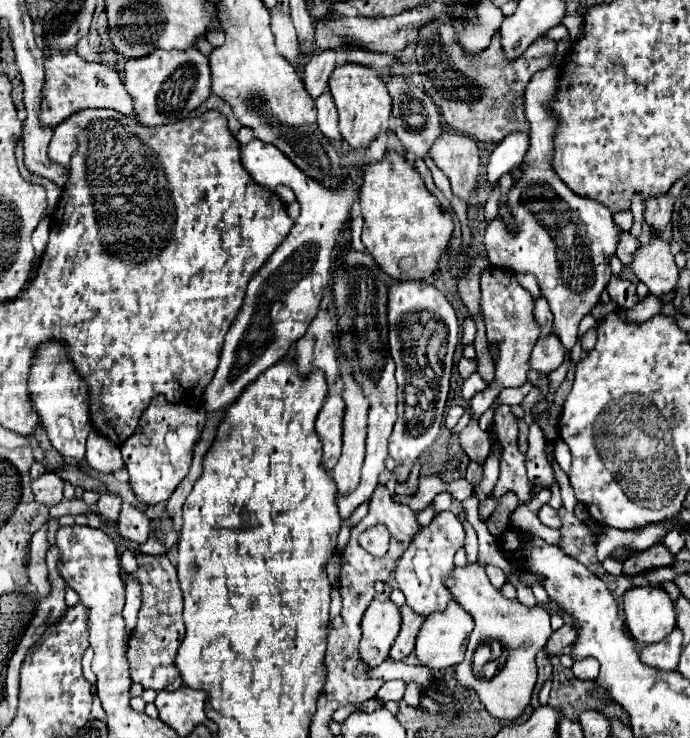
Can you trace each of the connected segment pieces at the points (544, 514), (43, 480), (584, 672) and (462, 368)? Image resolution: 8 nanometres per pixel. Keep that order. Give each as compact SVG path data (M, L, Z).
M544 504L540 510L538 510L538 518L540 518L540 522L544 524L544 526L548 526L548 528L560 528L560 516L556 514L556 510L554 508L550 508L548 504Z
M44 472L36 480L32 480L34 498L46 506L58 504L62 500L62 478L56 472Z
M586 658L586 660L574 660L572 664L572 672L576 678L580 680L596 680L598 672L600 672L600 664L594 658Z
M462 358L462 360L458 362L458 372L460 372L462 378L468 378L470 374L474 374L476 368L478 368L478 360L476 360L476 358L474 358L474 360L470 360L470 358Z

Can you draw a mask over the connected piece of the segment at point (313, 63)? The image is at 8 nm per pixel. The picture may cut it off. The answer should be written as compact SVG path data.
M318 52L304 66L304 86L310 98L318 98L324 92L326 82L336 66L334 60L336 60L336 52Z

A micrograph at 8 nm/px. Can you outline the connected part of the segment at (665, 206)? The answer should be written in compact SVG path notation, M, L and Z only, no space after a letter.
M670 192L662 196L652 196L646 200L644 218L646 218L646 224L656 232L662 232L666 228L666 224L672 218L672 212L674 212L674 198Z

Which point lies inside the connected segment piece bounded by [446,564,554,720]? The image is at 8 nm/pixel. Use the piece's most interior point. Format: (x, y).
(523, 631)

